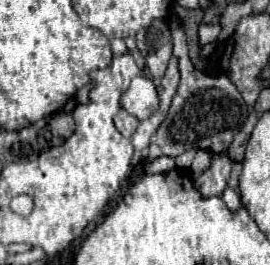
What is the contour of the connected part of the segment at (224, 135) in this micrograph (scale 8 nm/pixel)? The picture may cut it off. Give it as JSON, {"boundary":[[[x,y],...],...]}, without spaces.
{"boundary":[[[172,25],[172,41],[174,41],[174,57],[178,59],[180,67],[180,85],[172,99],[170,111],[158,131],[154,133],[150,141],[150,153],[148,161],[154,161],[158,157],[178,157],[180,153],[188,149],[210,149],[214,153],[222,153],[230,147],[234,135],[240,131],[248,117],[248,107],[238,93],[236,85],[226,77],[210,77],[194,69],[188,57],[188,45],[186,35],[180,25]]]}

